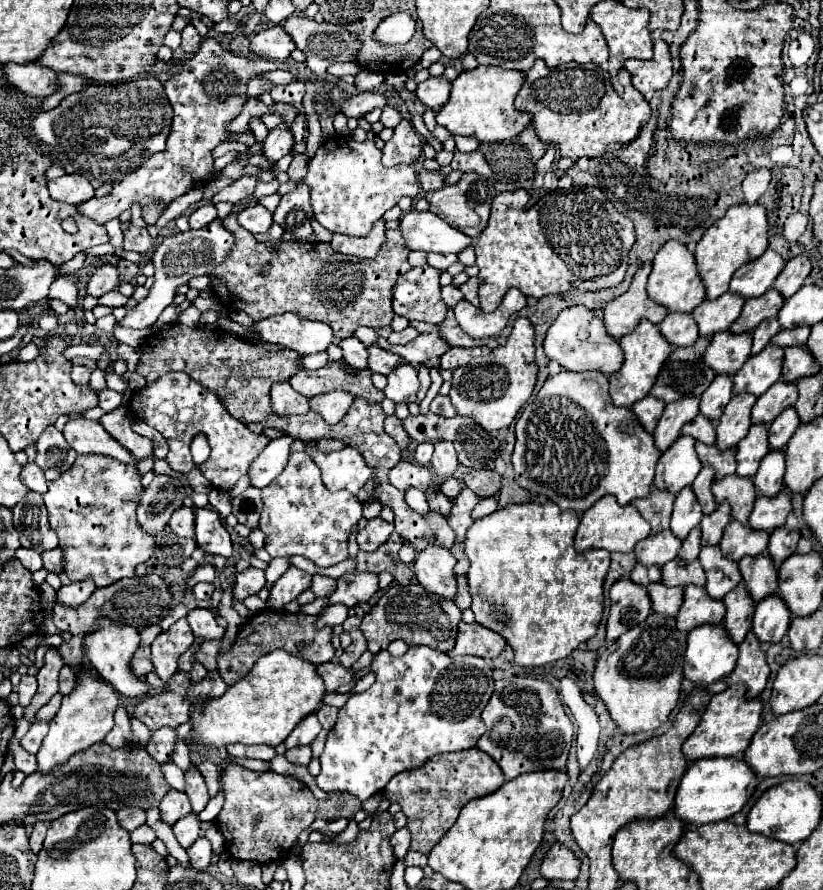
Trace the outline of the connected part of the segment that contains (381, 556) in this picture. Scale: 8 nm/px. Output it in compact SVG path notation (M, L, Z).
M393 532L389 536L389 540L379 546L379 550L375 550L375 552L359 550L359 554L357 554L357 570L369 570L369 572L375 572L375 574L387 570L397 578L397 582L401 586L411 584L413 570L411 570L409 564L403 564L399 560L399 554L397 554L401 550L401 546L403 546L403 538L399 538L399 534Z

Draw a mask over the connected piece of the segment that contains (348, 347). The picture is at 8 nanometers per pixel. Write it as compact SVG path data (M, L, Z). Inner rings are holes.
M355 336L345 338L341 344L343 360L353 368L367 368L367 348L363 342L359 342Z

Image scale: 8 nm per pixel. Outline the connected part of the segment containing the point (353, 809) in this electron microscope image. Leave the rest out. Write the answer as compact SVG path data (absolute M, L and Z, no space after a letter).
M229 764L229 768L221 776L221 782L223 782L223 790L225 790L225 804L217 818L217 826L219 826L221 834L225 836L227 852L237 860L251 860L251 862L259 862L259 864L281 860L283 856L289 854L287 850L291 850L297 836L301 832L309 830L317 818L337 816L336 818L353 819L354 814L362 809L359 800L351 794L328 793L327 802L321 802L313 796L313 792L303 782L299 782L293 776L283 776L283 774L275 774L275 772L253 772L239 764Z

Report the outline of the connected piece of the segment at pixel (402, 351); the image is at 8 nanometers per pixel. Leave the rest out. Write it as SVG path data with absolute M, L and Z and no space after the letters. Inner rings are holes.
M439 332L433 334L419 334L415 338L415 342L409 342L405 346L393 346L389 344L385 338L377 338L377 344L389 352L399 354L403 360L407 360L409 364L417 366L423 360L429 360L433 356L443 356L451 346L443 340L443 336Z

